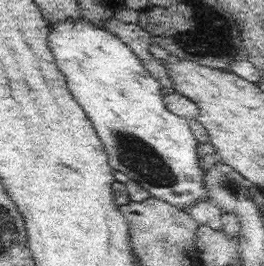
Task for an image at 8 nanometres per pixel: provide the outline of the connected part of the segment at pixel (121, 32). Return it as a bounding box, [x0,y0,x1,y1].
[104,19,174,90]

